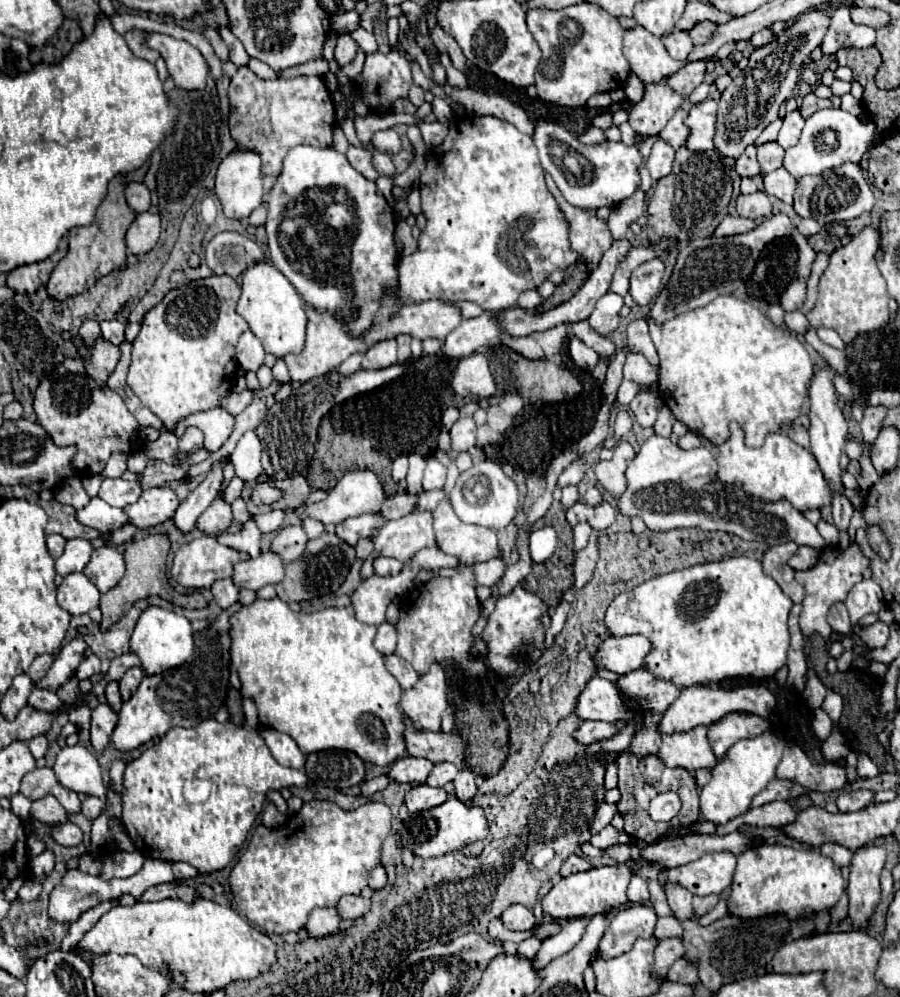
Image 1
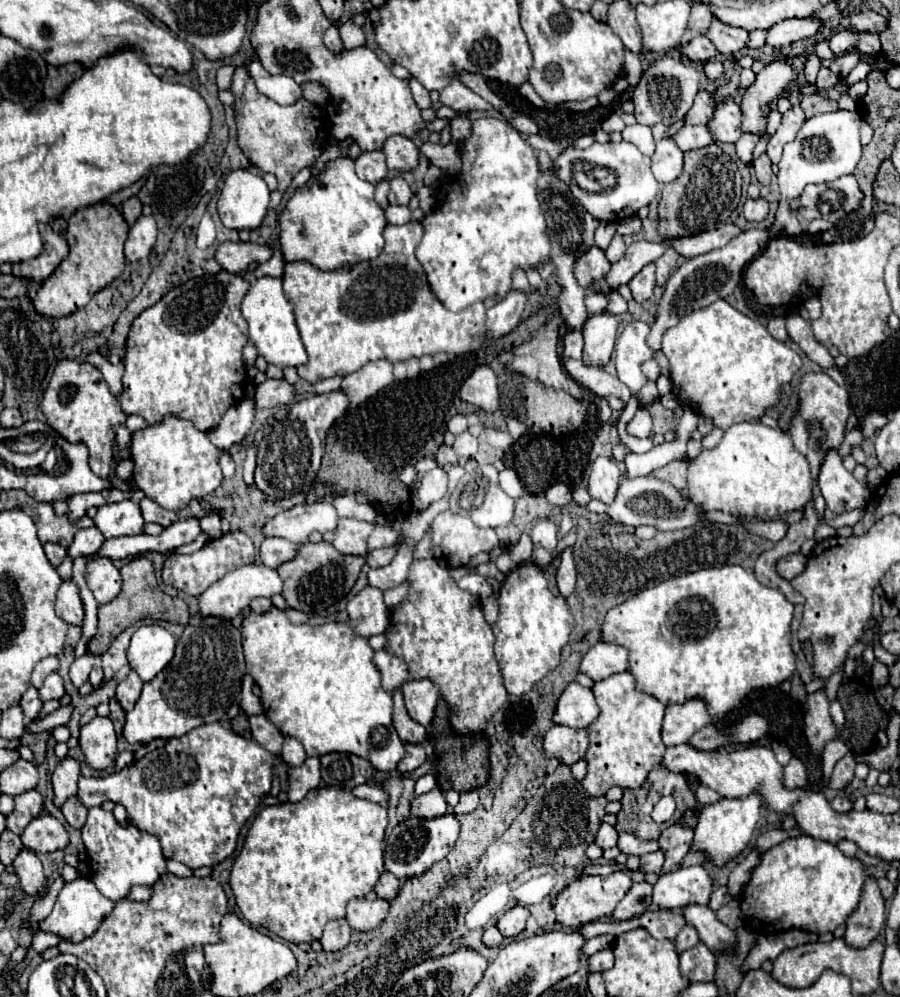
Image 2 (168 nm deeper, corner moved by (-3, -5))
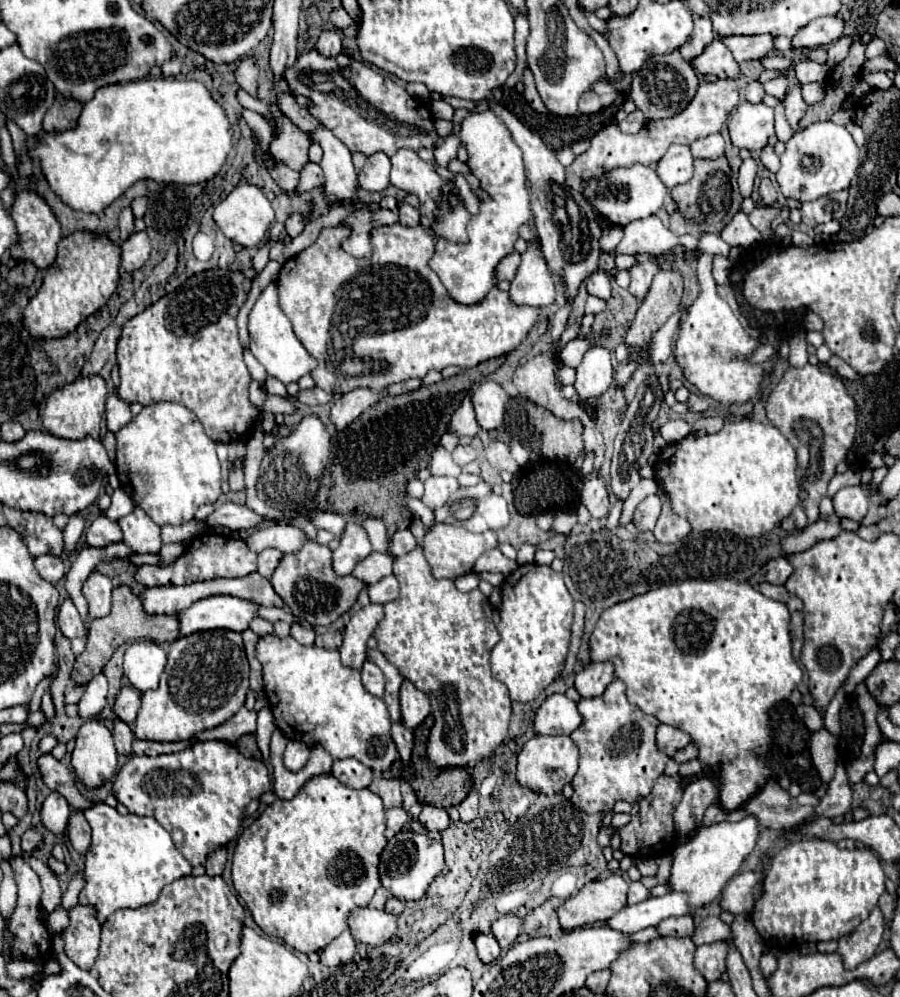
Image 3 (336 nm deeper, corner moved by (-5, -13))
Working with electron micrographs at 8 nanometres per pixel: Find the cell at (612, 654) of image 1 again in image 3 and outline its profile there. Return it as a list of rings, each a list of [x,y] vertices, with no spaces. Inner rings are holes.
[[[590,663],[586,669],[576,673],[574,687],[582,699],[598,697],[604,693],[612,679],[614,679],[612,663]]]

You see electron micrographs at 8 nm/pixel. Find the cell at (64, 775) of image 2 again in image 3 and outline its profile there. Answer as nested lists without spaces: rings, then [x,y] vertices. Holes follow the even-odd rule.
[[[52,791],[44,803],[42,803],[42,809],[40,809],[40,819],[42,819],[42,825],[52,831],[54,835],[60,835],[64,833],[66,829],[66,823],[68,823],[68,817],[70,817],[70,809],[68,809],[68,801]]]

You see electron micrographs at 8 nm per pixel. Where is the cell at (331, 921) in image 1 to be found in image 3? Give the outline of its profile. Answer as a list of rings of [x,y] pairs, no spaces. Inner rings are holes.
[[[344,931],[340,937],[336,937],[330,945],[326,945],[320,953],[320,963],[328,965],[328,967],[336,967],[342,963],[352,961],[356,951],[356,943],[350,935],[350,931]]]

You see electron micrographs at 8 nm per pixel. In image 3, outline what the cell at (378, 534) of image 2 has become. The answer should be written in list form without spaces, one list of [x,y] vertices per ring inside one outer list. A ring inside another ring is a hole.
[[[404,529],[404,531],[396,531],[392,541],[390,541],[390,553],[394,557],[400,557],[400,555],[406,555],[410,551],[416,549],[416,537],[410,533],[410,529]]]

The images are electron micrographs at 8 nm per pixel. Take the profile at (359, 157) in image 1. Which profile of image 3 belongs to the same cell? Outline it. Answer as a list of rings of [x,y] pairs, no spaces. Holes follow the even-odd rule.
[[[374,153],[366,159],[360,173],[360,187],[366,191],[384,191],[390,185],[390,159],[384,153]]]

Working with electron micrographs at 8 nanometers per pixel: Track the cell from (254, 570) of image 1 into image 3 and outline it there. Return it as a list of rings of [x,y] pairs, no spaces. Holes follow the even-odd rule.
[[[214,595],[192,603],[178,615],[180,635],[208,629],[230,629],[242,633],[248,629],[258,605],[230,595]]]

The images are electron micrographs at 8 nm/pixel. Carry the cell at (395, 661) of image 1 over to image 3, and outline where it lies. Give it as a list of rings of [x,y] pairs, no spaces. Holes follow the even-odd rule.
[[[366,661],[362,667],[362,685],[368,693],[376,697],[384,695],[384,675],[372,661]]]

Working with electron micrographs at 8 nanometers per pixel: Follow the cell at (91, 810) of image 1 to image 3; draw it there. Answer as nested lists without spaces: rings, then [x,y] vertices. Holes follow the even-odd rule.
[[[98,803],[84,811],[92,827],[92,847],[82,871],[86,885],[78,895],[80,905],[92,905],[104,923],[116,909],[136,909],[158,899],[164,885],[192,873],[192,865],[178,853],[170,833],[154,817],[120,815],[114,807]]]

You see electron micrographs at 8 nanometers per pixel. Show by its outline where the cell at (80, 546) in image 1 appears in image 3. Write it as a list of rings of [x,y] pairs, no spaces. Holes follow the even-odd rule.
[[[100,515],[92,521],[86,533],[86,541],[90,547],[106,547],[106,545],[122,541],[122,529],[118,521],[112,521],[106,515]]]

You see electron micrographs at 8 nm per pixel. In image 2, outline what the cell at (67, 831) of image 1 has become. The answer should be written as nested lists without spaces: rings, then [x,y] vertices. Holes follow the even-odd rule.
[[[40,815],[36,817],[22,833],[22,843],[24,847],[40,853],[50,853],[50,851],[62,851],[68,847],[70,837],[66,827],[52,815]]]

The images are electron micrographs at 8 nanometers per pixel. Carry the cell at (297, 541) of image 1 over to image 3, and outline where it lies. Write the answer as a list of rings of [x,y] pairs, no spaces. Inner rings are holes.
[[[264,549],[262,553],[258,553],[258,573],[266,579],[272,577],[274,569],[278,567],[282,559],[282,553],[278,549]]]

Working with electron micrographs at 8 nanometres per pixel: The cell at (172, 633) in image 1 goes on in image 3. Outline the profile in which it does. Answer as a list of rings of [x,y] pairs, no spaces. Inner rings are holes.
[[[136,641],[124,653],[124,675],[138,691],[158,687],[158,679],[166,667],[166,651],[152,641]]]

